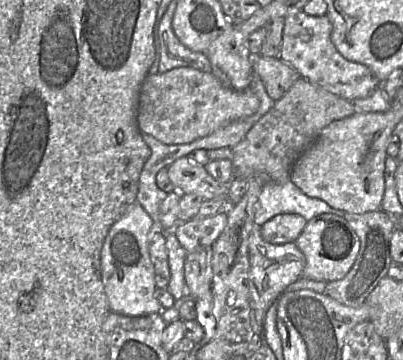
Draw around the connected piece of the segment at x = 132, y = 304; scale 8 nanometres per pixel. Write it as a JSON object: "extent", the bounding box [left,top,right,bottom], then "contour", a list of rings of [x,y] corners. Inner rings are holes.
{"extent":[101,202,163,316],"contour":[[[135,202],[110,228],[101,251],[101,273],[105,294],[111,311],[128,316],[143,316],[161,313],[163,308],[155,297],[154,267],[149,254],[150,237],[157,229],[146,210]]]}

